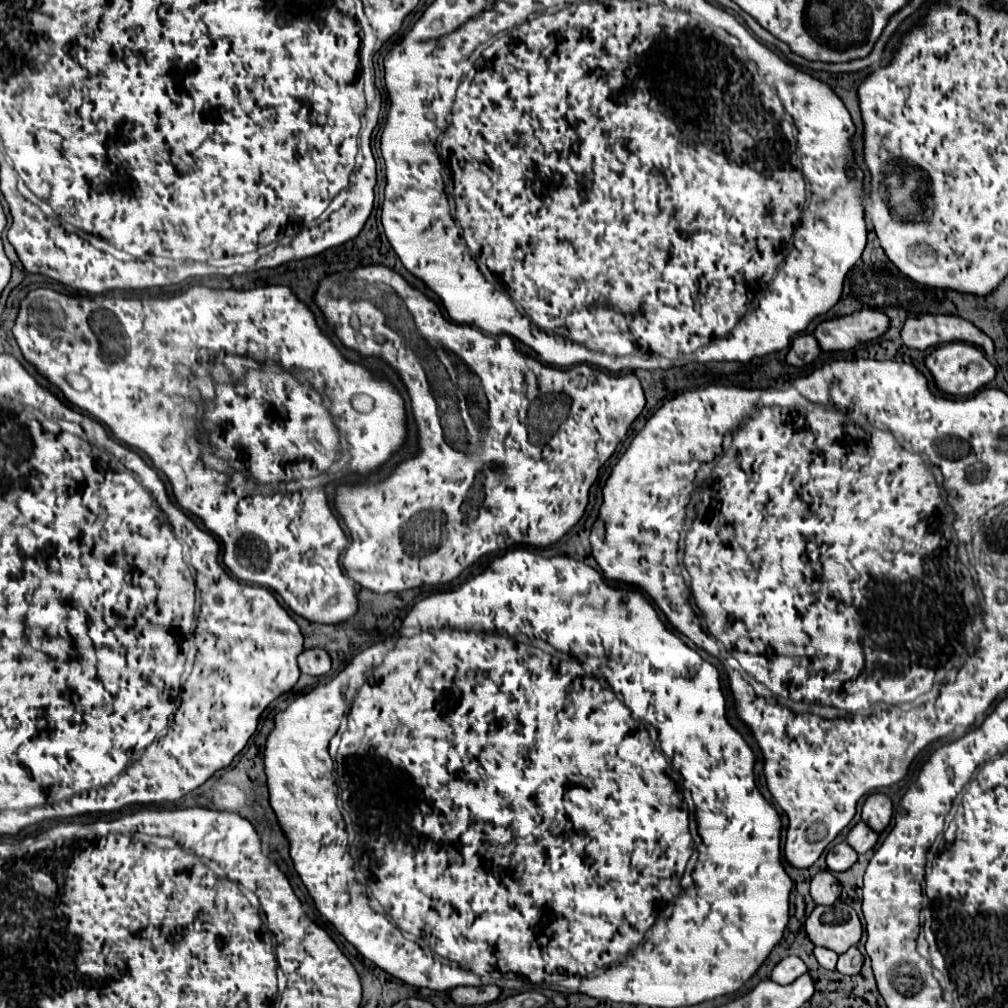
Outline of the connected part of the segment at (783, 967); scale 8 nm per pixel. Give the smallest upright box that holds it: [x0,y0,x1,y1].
[771,956,807,984]

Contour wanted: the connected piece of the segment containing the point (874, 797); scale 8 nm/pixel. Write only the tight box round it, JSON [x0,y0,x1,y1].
[861,792,893,832]

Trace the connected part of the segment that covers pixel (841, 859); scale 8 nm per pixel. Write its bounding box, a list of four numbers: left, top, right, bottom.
[827,842,857,872]

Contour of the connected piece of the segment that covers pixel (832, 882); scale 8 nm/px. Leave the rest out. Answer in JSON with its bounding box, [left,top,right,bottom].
[811,872,841,904]

